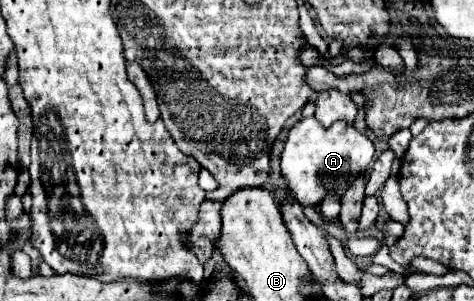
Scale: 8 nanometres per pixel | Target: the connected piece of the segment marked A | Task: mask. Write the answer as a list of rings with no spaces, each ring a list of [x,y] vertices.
[[[310,116],[300,120],[288,132],[280,158],[280,172],[286,178],[286,188],[292,200],[300,206],[320,206],[328,194],[342,198],[346,188],[350,188],[358,176],[366,176],[374,160],[374,152],[372,140],[362,136],[356,128],[336,122],[326,130],[314,116]]]

